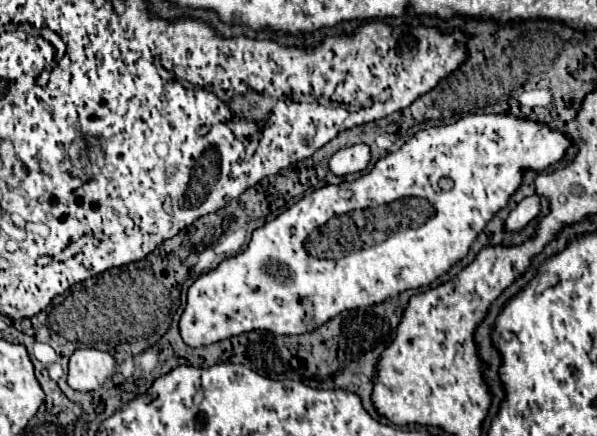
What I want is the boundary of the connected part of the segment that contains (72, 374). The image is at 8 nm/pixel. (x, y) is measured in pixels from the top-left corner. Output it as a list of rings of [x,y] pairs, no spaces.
[[[76,349],[68,361],[68,385],[76,391],[98,389],[112,377],[112,355],[98,349]]]

